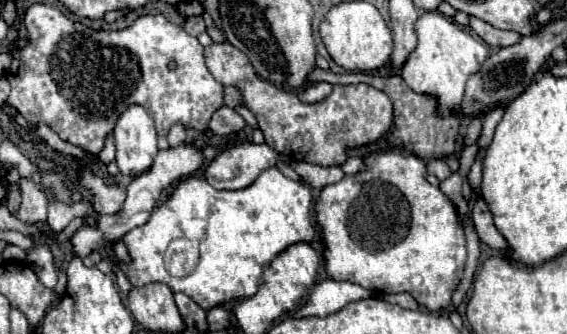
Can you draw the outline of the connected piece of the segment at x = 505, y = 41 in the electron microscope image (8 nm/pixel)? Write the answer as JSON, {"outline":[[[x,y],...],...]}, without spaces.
{"outline":[[[469,17],[469,27],[473,33],[477,33],[487,45],[493,45],[493,47],[509,47],[509,45],[515,45],[521,35],[517,35],[515,31],[501,31],[501,29],[495,29],[491,27],[489,23],[481,21],[481,19],[475,19],[475,17]]]}

